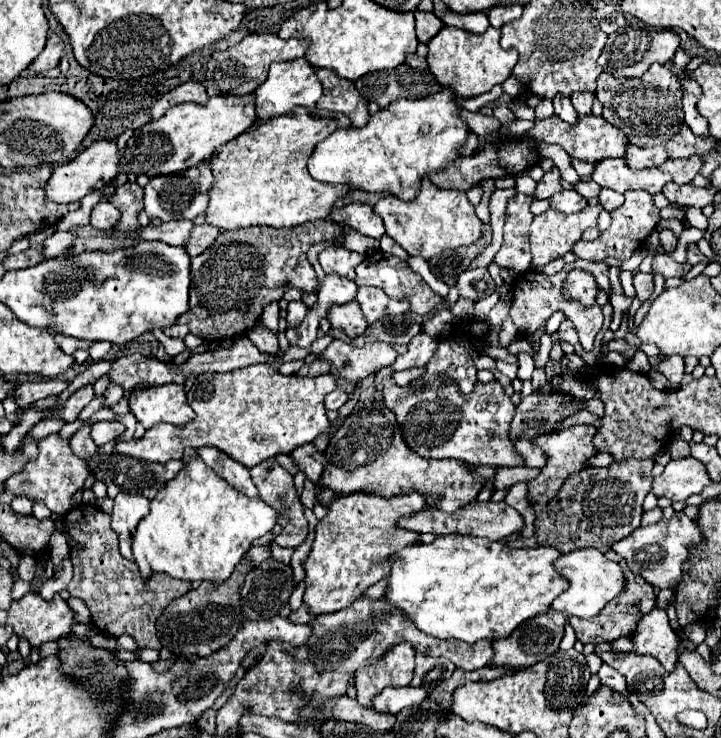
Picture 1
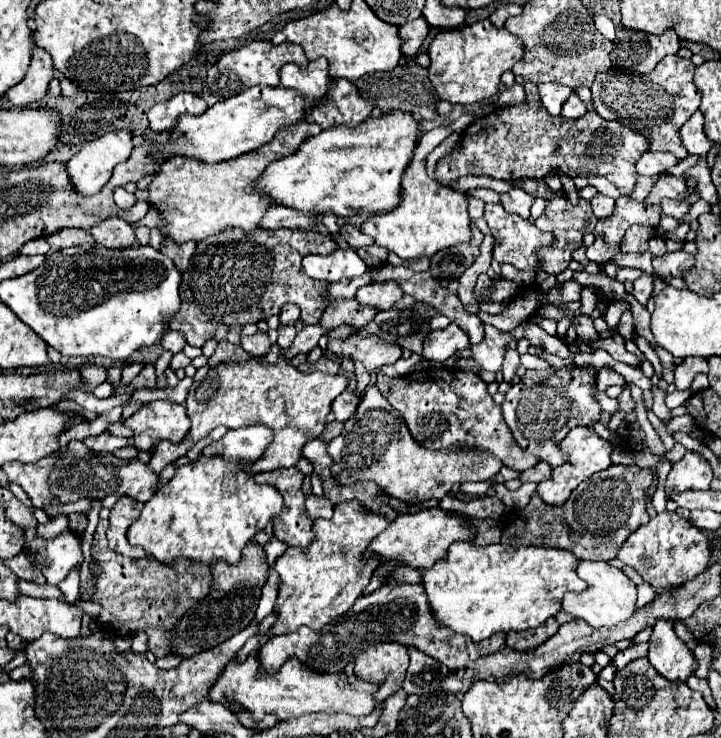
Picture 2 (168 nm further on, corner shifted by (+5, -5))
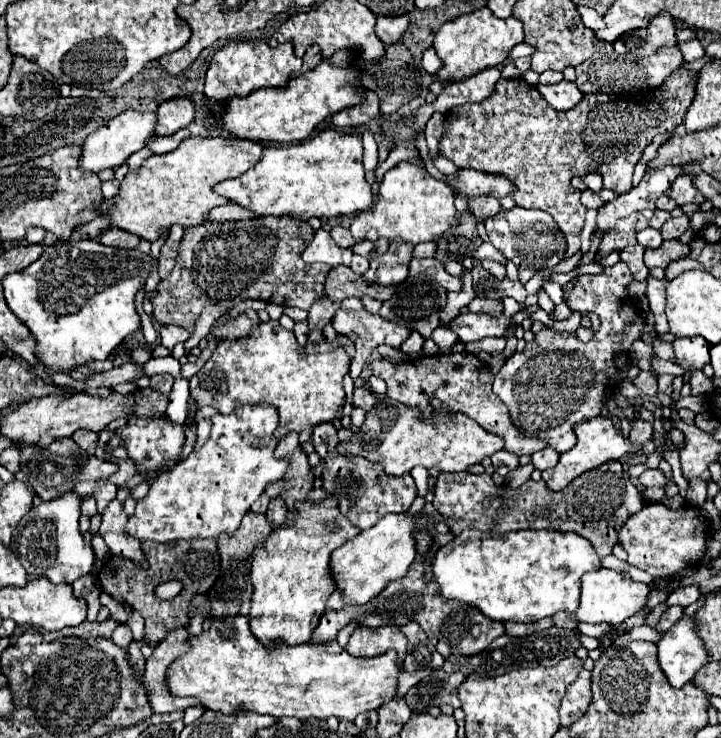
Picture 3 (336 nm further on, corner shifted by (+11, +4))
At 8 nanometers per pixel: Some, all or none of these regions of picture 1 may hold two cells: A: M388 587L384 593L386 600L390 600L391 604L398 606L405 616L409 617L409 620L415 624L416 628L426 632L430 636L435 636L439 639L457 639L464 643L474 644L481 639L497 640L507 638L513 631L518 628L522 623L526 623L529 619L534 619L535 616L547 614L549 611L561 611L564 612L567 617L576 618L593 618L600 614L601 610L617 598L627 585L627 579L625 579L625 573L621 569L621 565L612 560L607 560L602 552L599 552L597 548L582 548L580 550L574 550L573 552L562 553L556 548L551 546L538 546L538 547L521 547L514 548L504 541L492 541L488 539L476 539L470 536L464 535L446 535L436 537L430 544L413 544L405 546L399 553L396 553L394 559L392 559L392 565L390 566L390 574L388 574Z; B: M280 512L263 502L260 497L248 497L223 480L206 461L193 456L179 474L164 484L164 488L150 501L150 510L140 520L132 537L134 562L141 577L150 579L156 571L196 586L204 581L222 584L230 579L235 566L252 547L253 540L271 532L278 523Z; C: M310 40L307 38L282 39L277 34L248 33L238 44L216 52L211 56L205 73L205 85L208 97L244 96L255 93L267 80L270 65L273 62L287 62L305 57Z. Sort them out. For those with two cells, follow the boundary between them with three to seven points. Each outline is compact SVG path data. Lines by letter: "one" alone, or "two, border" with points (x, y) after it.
A: two, border (562, 553), (553, 564), (568, 581), (569, 585), (551, 603), (551, 610)
B: one
C: one

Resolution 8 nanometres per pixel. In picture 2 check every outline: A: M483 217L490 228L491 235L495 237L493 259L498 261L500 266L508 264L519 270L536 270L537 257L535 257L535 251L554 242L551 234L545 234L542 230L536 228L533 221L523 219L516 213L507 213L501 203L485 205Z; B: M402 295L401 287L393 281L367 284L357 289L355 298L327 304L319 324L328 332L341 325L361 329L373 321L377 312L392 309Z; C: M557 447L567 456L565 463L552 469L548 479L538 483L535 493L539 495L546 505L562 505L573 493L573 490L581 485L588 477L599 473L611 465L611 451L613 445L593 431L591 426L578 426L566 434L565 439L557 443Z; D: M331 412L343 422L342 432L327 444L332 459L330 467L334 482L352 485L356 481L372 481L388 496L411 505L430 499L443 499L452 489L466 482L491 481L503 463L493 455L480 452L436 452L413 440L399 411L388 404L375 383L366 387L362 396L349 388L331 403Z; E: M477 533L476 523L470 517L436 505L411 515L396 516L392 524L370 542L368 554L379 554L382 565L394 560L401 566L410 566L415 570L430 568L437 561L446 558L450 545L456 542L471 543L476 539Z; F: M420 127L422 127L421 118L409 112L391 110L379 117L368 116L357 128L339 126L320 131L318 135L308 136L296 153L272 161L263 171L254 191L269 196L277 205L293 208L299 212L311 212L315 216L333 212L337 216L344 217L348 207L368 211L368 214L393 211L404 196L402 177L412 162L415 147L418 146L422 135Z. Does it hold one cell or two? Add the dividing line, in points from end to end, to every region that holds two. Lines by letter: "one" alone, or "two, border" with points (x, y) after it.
A: one
B: two, border (355, 297), (360, 304), (371, 306), (377, 311)
C: one
D: two, border (361, 396), (353, 415), (343, 422)
E: one
F: one

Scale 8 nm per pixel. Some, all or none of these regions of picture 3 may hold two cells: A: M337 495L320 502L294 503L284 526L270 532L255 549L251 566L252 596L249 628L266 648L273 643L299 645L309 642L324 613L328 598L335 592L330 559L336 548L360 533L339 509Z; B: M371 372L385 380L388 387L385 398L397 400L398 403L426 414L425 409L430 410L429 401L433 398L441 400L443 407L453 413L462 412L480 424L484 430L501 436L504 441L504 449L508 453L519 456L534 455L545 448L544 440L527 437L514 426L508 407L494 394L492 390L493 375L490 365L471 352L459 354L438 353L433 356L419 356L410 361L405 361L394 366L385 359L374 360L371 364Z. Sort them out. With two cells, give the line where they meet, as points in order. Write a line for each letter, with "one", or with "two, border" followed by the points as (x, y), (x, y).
A: one
B: one

